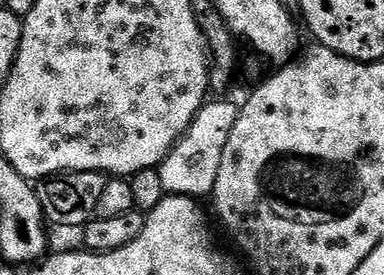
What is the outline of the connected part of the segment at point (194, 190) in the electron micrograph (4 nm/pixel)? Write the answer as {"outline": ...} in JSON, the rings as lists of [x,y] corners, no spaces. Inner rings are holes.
{"outline":[[[205,101],[202,109],[194,116],[190,128],[159,165],[165,195],[177,194],[197,200],[207,199],[211,195],[214,184],[218,181],[222,152],[226,152],[226,140],[230,140],[230,132],[234,132],[234,124],[240,115],[237,103],[212,101]]]}

